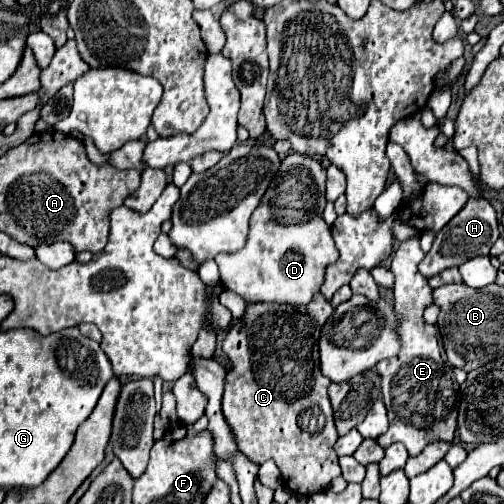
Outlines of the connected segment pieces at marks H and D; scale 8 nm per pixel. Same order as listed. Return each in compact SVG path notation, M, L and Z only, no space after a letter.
M484 196L470 198L466 206L436 234L432 250L426 254L424 262L420 264L420 272L424 278L432 278L446 268L458 268L474 256L488 256L492 244L498 240L498 220L492 202Z
M292 152L272 178L260 206L250 220L246 246L234 254L218 254L222 284L226 290L240 294L246 302L286 304L292 308L306 306L324 284L324 270L338 260L338 250L330 226L322 220L326 168L304 154Z

